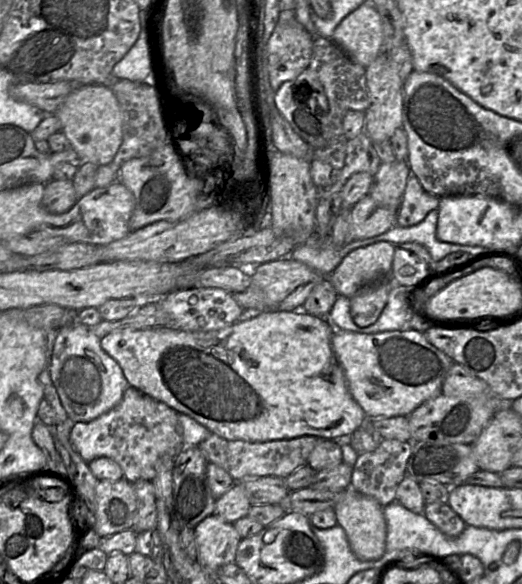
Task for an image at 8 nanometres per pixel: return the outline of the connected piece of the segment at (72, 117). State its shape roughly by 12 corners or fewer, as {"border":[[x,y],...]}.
{"border":[[108,84],[77,86],[54,114],[80,163],[107,165],[123,139]]}

